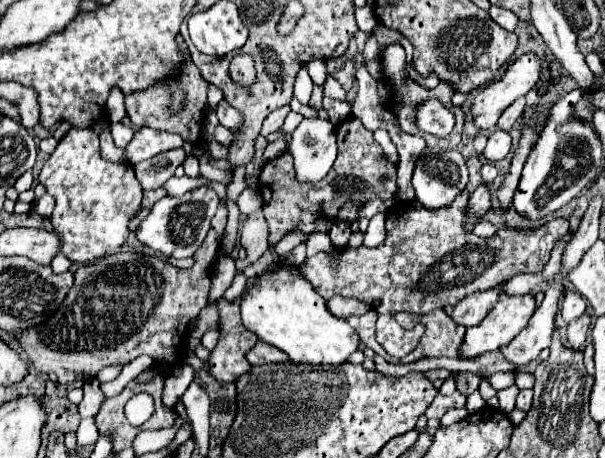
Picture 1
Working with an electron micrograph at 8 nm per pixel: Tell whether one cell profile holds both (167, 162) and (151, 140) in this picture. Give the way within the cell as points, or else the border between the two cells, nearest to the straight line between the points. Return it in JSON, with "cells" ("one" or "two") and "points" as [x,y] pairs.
{"cells":"two","points":[[132,164],[145,161],[150,159],[150,157],[154,157],[154,155],[159,155],[172,149],[182,148]]}

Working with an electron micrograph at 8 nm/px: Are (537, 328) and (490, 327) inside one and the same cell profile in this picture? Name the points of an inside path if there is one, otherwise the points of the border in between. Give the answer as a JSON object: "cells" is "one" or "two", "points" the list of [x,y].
{"cells":"two","points":[[501,350],[502,347],[510,344],[516,338],[516,335],[522,332],[522,329],[530,322],[535,309]]}

